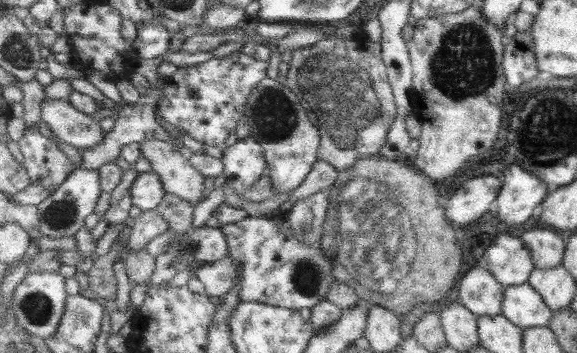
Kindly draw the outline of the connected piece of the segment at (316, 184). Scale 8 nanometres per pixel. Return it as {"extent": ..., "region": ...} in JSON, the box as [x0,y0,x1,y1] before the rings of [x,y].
{"extent":[290,159,340,203],"region":[[[319,159],[314,165],[307,179],[296,190],[291,191],[290,203],[308,198],[317,192],[327,191],[338,180],[340,170],[330,162]]]}

